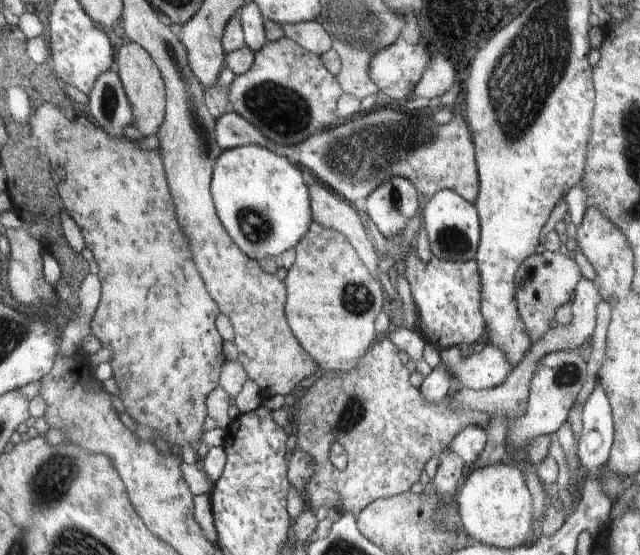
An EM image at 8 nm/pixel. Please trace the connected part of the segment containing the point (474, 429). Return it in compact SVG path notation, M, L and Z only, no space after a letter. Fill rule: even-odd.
M470 426L452 438L447 449L456 454L465 465L469 465L482 455L486 442L487 433L480 426Z

